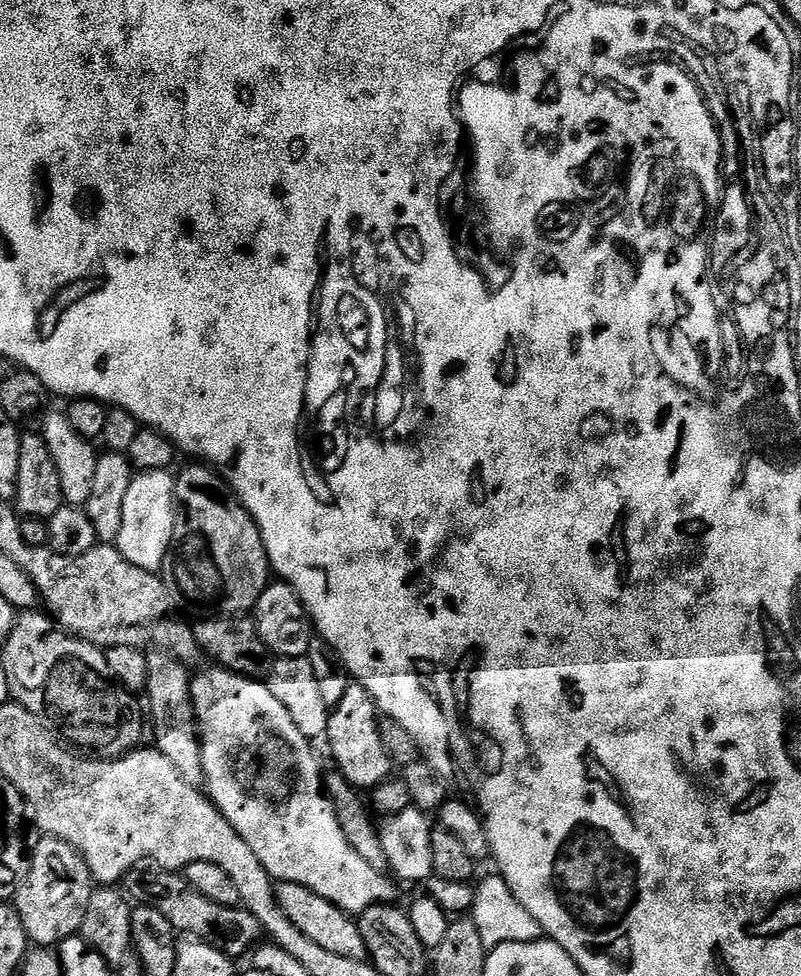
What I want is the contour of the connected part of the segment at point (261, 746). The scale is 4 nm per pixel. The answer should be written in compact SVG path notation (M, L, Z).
M212 666L209 669L209 672L195 673L192 676L192 708L196 711L196 723L200 733L200 749L202 750L206 785L208 784L206 790L216 809L226 818L226 822L230 822L230 826L234 826L234 830L238 830L238 834L242 834L242 838L249 844L250 850L254 850L254 854L258 854L258 859L262 861L262 866L266 866L273 881L298 882L298 886L306 886L310 890L314 890L314 894L322 894L322 898L334 902L334 906L338 906L349 914L365 912L366 909L373 908L376 904L393 903L397 899L395 897L396 888L387 880L389 877L385 873L374 870L374 866L370 866L370 862L363 860L358 854L358 850L354 850L354 846L350 846L350 842L346 840L346 834L342 832L342 826L336 817L336 808L327 794L326 780L322 772L320 776L320 760L316 757L315 750L312 749L313 741L306 734L302 734L302 730L298 730L298 726L294 724L294 718L290 718L290 710L286 710L286 706L282 706L282 702L278 702L278 698L274 698L274 694L270 694L267 683L250 680L246 676L228 672L219 666Z

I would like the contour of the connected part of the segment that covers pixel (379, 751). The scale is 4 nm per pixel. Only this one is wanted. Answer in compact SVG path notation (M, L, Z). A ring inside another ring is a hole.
M355 682L349 683L342 702L331 709L326 741L328 740L328 748L332 751L332 760L336 763L333 765L335 771L341 772L357 790L374 789L393 775L394 765L380 733L381 719L382 713L377 708L370 690Z

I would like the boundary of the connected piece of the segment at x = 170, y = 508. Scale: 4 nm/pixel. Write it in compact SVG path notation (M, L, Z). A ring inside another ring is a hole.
M171 471L167 472L142 472L133 475L130 482L130 491L126 494L126 506L122 512L122 530L117 538L115 547L134 566L138 566L147 572L159 573L168 551L173 551L176 536L176 512L178 516L178 501L176 499L176 481Z

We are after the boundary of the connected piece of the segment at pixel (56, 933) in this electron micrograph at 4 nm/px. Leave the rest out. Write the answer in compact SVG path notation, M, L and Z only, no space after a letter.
M44 836L37 839L32 854L30 874L15 889L14 907L22 918L22 924L26 930L29 941L41 948L55 949L66 938L77 935L82 926L82 918L86 918L86 906L90 906L90 898L94 891L94 881L86 862L66 842L56 840L53 836Z

